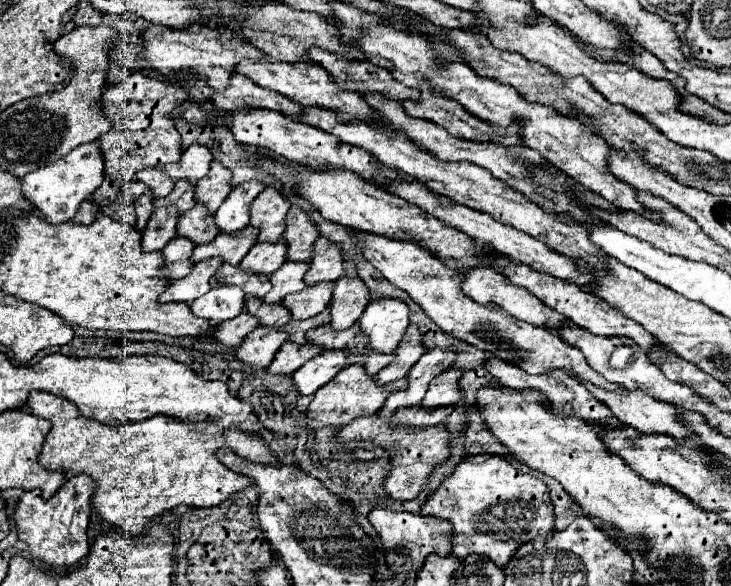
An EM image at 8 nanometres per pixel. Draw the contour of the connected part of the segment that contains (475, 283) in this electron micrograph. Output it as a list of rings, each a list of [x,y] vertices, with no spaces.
[[[474,268],[472,272],[466,272],[464,280],[462,280],[462,290],[466,296],[470,296],[472,300],[476,300],[480,304],[496,304],[496,306],[504,308],[510,316],[514,316],[518,320],[526,320],[528,324],[538,324],[542,328],[550,328],[550,332],[554,332],[554,334],[558,334],[560,328],[574,326],[562,314],[554,312],[552,308],[546,308],[546,304],[542,304],[542,300],[538,300],[532,292],[526,292],[526,288],[518,288],[516,284],[510,284],[510,280],[506,280],[506,276],[502,276],[500,272],[494,272],[492,268]]]

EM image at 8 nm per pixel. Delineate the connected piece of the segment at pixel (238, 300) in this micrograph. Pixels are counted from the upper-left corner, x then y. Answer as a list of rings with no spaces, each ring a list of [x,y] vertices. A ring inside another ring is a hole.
[[[220,286],[206,292],[202,298],[194,300],[190,304],[192,312],[200,318],[208,318],[214,326],[218,326],[224,320],[230,320],[238,316],[244,308],[244,292],[238,286]]]

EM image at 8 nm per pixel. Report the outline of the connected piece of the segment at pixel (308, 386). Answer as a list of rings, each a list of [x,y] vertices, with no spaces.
[[[322,350],[318,356],[308,360],[302,368],[298,368],[292,378],[302,394],[314,394],[318,388],[328,384],[342,368],[346,368],[350,362],[346,358],[346,352],[332,352]]]

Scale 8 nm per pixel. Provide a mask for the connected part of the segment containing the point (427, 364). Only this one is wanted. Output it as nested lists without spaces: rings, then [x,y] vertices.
[[[426,350],[424,356],[414,364],[414,368],[408,374],[408,388],[392,392],[384,404],[384,408],[378,412],[380,418],[390,418],[398,408],[402,406],[414,406],[420,404],[424,398],[428,384],[440,376],[444,370],[448,370],[456,362],[456,352],[452,350]]]

